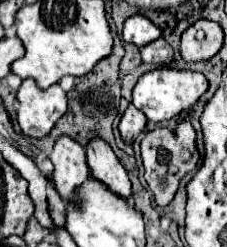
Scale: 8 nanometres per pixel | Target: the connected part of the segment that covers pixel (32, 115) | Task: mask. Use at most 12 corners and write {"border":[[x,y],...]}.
{"border":[[59,85],[17,91],[17,123],[35,139],[49,135],[67,111]]}

